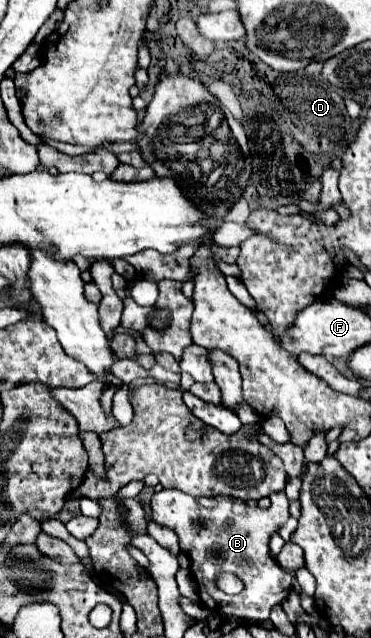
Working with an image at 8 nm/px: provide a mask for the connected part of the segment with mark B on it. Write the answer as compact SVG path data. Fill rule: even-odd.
M162 489L152 497L152 521L170 527L180 537L180 549L190 557L190 571L198 581L200 601L206 609L224 617L240 619L270 619L270 609L280 605L290 589L292 577L284 573L270 555L268 541L276 533L278 525L288 521L286 493L272 495L272 507L248 507L242 503L244 513L236 513L236 498L226 496L200 497L195 499L176 489ZM220 571L236 573L244 581L244 591L238 595L224 595L218 591L214 577Z

